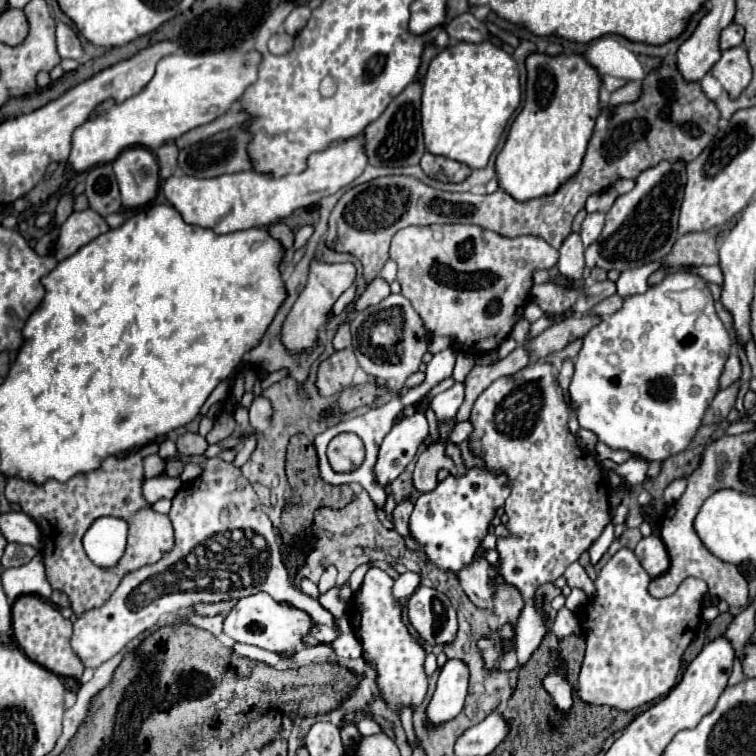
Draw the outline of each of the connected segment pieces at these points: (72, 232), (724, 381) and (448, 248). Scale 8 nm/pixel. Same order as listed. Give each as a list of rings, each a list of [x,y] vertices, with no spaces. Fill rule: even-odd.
[[[87,208],[83,212],[73,212],[61,226],[53,254],[61,262],[61,260],[73,256],[81,246],[85,246],[87,242],[91,242],[93,238],[101,236],[107,230],[109,230],[109,226],[105,224],[105,220],[91,208]]]
[[[733,352],[733,356],[729,356],[727,364],[725,364],[725,370],[719,378],[719,388],[729,388],[733,382],[737,382],[741,378],[741,362],[739,362],[739,356]]]
[[[431,224],[409,226],[397,232],[389,256],[399,266],[397,280],[401,284],[401,294],[419,312],[429,334],[453,336],[457,350],[483,354],[495,350],[509,336],[513,324],[523,316],[527,292],[533,286],[533,270],[554,267],[559,260],[559,251],[537,236],[503,238],[473,224]]]

